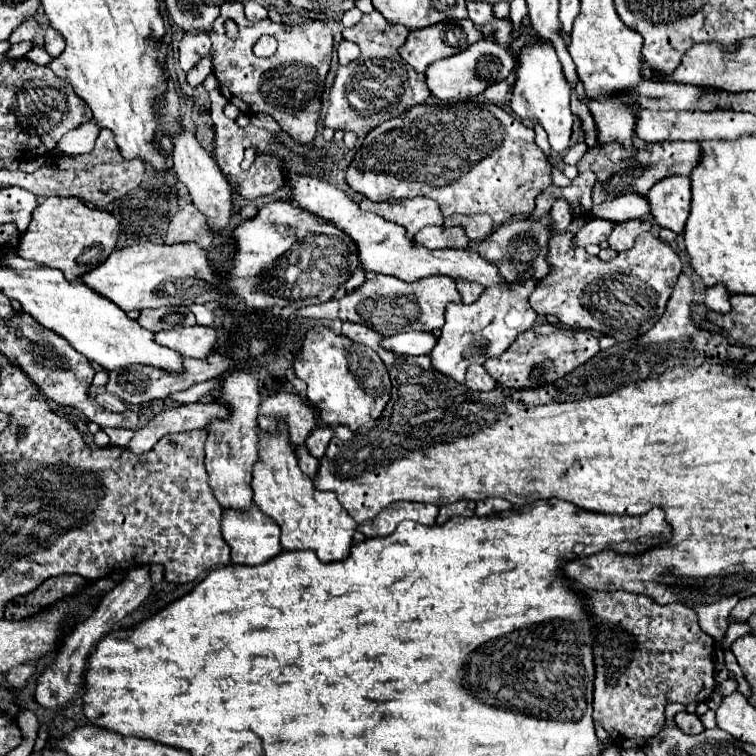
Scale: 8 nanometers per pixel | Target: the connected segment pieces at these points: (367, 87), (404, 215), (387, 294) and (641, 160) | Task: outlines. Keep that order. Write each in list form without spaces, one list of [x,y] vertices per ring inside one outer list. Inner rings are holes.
[[[372,11],[364,15],[356,27],[344,29],[342,37],[358,43],[360,57],[348,65],[338,67],[334,83],[330,87],[330,105],[324,117],[324,127],[330,127],[334,131],[352,131],[358,137],[364,137],[382,121],[394,119],[406,109],[426,103],[430,91],[424,83],[424,75],[406,65],[398,53],[408,37],[408,31],[402,29],[402,25],[390,25],[378,11]]]
[[[414,197],[414,199],[402,199],[402,201],[382,201],[382,203],[364,199],[360,203],[360,207],[364,211],[374,213],[374,215],[380,215],[386,221],[402,225],[406,229],[406,237],[410,237],[410,239],[422,227],[442,225],[442,221],[444,221],[438,203],[428,197]]]
[[[374,275],[354,293],[342,299],[330,299],[320,305],[300,307],[292,319],[328,319],[328,321],[352,321],[364,323],[378,331],[382,337],[396,335],[398,331],[428,331],[440,329],[444,325],[444,311],[448,303],[460,303],[460,293],[456,291],[454,279],[444,275],[426,277],[416,283],[406,283],[386,275]]]
[[[634,139],[634,145],[638,145],[638,157],[630,157],[628,153],[622,153],[618,145],[602,145],[602,147],[588,147],[586,155],[578,163],[578,171],[592,171],[596,175],[596,185],[592,189],[592,201],[604,203],[614,197],[626,195],[626,193],[638,193],[646,195],[650,187],[668,177],[668,175],[684,175],[690,177],[690,173],[698,167],[702,159],[702,147],[698,141],[658,141],[658,143],[646,143],[642,139]]]

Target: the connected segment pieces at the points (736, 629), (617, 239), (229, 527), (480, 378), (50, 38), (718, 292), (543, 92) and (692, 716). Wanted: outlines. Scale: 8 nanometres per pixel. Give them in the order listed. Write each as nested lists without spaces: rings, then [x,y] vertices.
[[[747,623],[730,624],[727,629],[724,640],[719,643],[719,648],[723,650],[729,649],[732,643],[737,638],[745,634],[749,634],[751,632],[752,632],[752,629],[750,629]]]
[[[624,221],[624,223],[616,223],[614,231],[608,237],[608,245],[614,251],[626,251],[630,247],[634,247],[634,241],[638,235],[650,231],[650,221]]]
[[[252,507],[248,513],[240,511],[224,511],[222,517],[222,537],[230,545],[232,561],[238,565],[262,565],[282,553],[280,545],[280,527],[274,523],[274,519],[266,517],[258,507]]]
[[[472,365],[470,373],[466,375],[466,387],[472,391],[494,391],[496,381],[486,373],[482,365]]]
[[[48,27],[48,31],[46,31],[46,41],[44,41],[44,49],[50,53],[50,57],[58,57],[60,55],[60,51],[64,49],[64,41],[62,41],[62,37],[58,35],[58,33],[54,33],[54,29],[52,27]]]
[[[714,285],[714,289],[706,289],[704,305],[716,313],[730,313],[730,293],[726,293],[724,285]]]
[[[520,27],[520,35],[526,35],[526,41],[516,57],[516,83],[512,85],[510,93],[510,107],[512,111],[524,119],[524,121],[536,121],[540,123],[546,133],[548,141],[554,151],[566,151],[570,147],[570,135],[572,135],[572,125],[574,125],[574,115],[570,109],[570,97],[572,97],[572,87],[566,83],[562,65],[556,57],[556,51],[550,41],[542,41],[538,35],[532,35],[528,27]]]
[[[686,711],[676,713],[676,725],[688,735],[698,735],[704,729],[704,725],[698,719],[698,715],[696,713],[686,713]]]

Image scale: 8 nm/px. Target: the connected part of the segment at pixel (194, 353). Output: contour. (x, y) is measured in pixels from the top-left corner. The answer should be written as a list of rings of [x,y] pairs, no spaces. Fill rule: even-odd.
[[[176,327],[170,331],[156,333],[156,339],[160,345],[166,345],[184,357],[208,357],[208,353],[214,353],[218,347],[218,335],[214,327]]]

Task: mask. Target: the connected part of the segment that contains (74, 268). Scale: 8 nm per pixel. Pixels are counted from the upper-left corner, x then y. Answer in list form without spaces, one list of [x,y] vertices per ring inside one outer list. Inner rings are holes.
[[[46,197],[34,209],[28,233],[20,237],[18,255],[60,269],[68,281],[80,281],[84,273],[102,265],[116,249],[120,221],[98,207],[88,207],[78,197]]]

